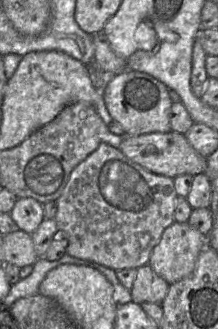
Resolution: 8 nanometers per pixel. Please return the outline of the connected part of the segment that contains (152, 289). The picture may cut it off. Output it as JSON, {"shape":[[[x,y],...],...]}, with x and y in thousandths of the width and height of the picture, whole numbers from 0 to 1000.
{"shape":[[[683,802],[628,815],[624,842],[596,878],[606,915],[633,924],[693,918],[739,924],[780,863],[720,836]]]}

